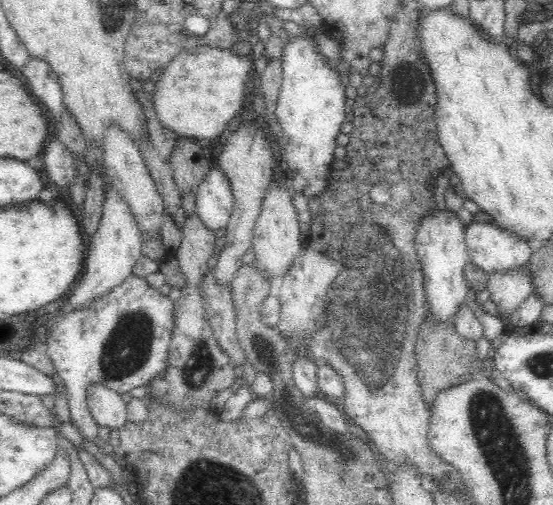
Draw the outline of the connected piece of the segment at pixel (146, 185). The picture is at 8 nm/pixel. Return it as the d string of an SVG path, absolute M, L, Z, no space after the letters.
M117 123L107 125L104 128L102 151L102 164L105 167L107 178L114 190L126 201L128 208L131 208L135 221L137 221L137 227L142 233L142 242L147 242L151 238L161 238L163 200L143 160L137 139L131 137L127 131L123 131Z

